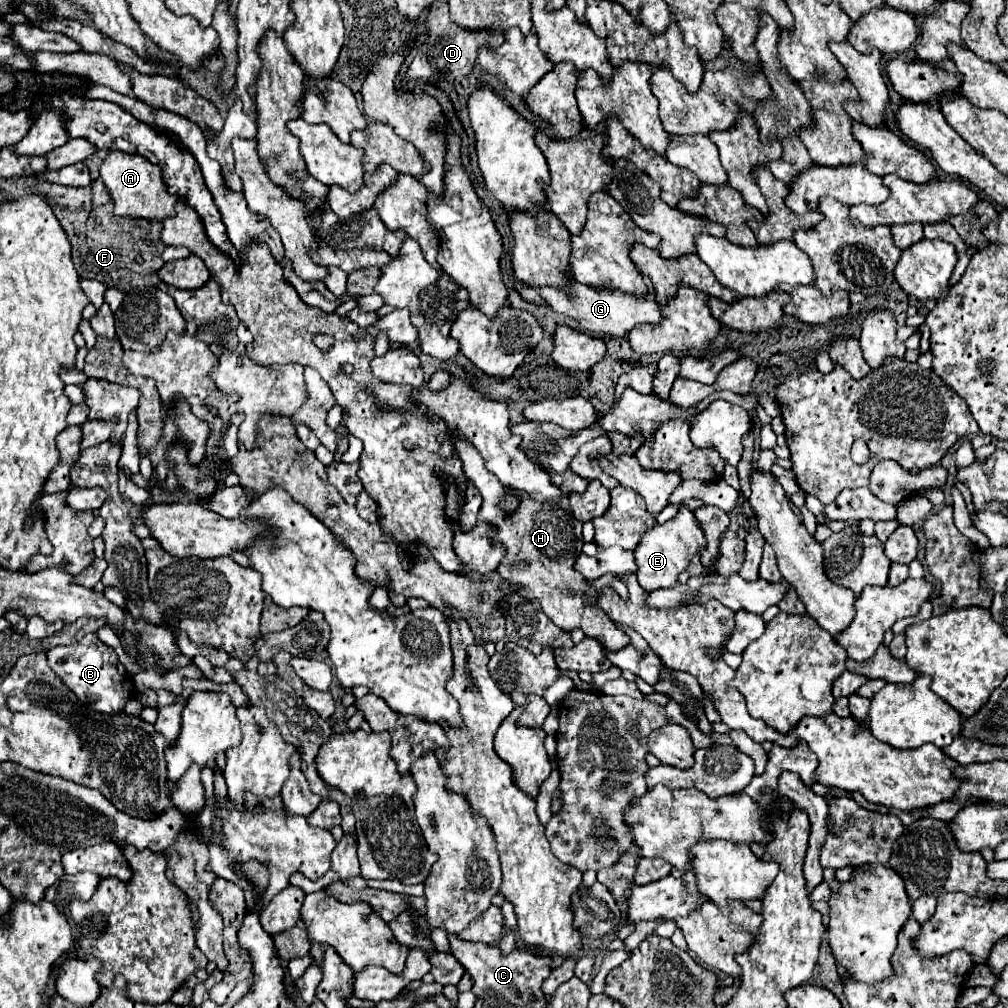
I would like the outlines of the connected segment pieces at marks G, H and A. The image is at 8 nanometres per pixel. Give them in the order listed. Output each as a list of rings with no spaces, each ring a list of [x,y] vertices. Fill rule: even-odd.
[[[575,279],[569,281],[569,289],[559,289],[559,287],[539,287],[537,289],[541,299],[551,305],[551,309],[555,313],[567,315],[575,321],[579,321],[579,325],[587,331],[593,333],[609,333],[609,335],[617,335],[617,337],[625,337],[635,325],[639,323],[659,323],[661,319],[661,311],[657,307],[657,303],[653,303],[653,299],[649,301],[647,297],[627,297],[627,293],[615,293],[613,289],[591,289],[583,283],[577,283]]]
[[[455,433],[455,445],[457,445],[457,453],[463,461],[463,473],[465,473],[467,481],[473,483],[483,497],[483,505],[479,509],[477,519],[491,523],[495,527],[495,535],[493,535],[495,545],[501,543],[505,547],[507,555],[501,559],[501,563],[497,567],[499,575],[511,587],[515,587],[517,593],[521,593],[525,597],[535,595],[537,601],[541,603],[541,609],[545,611],[545,615],[557,627],[561,627],[565,631],[579,627],[579,629],[583,629],[585,635],[599,637],[599,641],[603,641],[603,647],[609,651],[619,651],[625,645],[629,645],[629,637],[611,623],[611,619],[607,617],[607,613],[603,613],[603,609],[599,609],[593,595],[587,593],[587,589],[589,589],[587,581],[573,567],[575,559],[581,555],[583,537],[581,537],[581,521],[573,515],[569,497],[563,495],[563,497],[559,497],[559,501],[543,501],[541,503],[541,501],[535,501],[533,497],[527,497],[527,493],[515,493],[515,489],[503,487],[497,481],[497,477],[485,469],[485,461],[483,461],[481,453],[469,441],[463,441],[463,437],[459,437],[459,433]],[[505,495],[519,497],[519,509],[515,509],[515,513],[507,513],[499,507],[499,503]],[[521,561],[527,563],[525,569],[519,567]]]
[[[111,151],[105,161],[101,163],[101,179],[105,187],[109,189],[115,211],[117,215],[127,215],[127,217],[143,217],[143,219],[167,219],[173,217],[175,213],[175,201],[177,197],[167,193],[167,185],[161,177],[159,165],[149,163],[141,155],[129,155],[129,153],[119,153]]]

